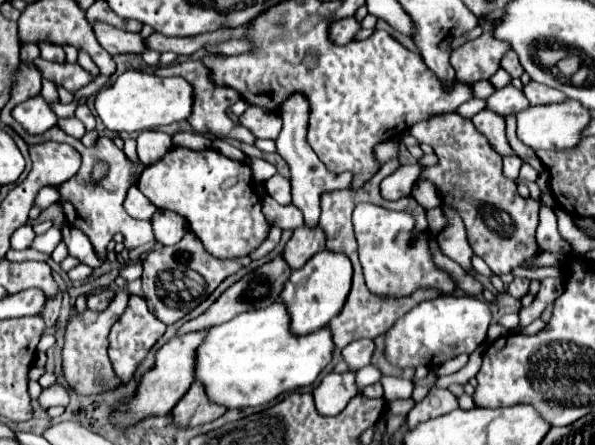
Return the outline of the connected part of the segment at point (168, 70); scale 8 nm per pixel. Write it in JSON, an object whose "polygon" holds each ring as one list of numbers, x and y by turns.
{"polygon":[[188,60,188,62,180,62,180,64,170,64,166,68,142,68,142,72,150,72,156,76,182,76,184,80,188,80,190,84,194,84,194,108,190,114,190,126,194,128,194,132,200,134,214,134,214,138,236,138,240,142,246,144,254,144,254,136,250,130,246,130,244,126,236,126,230,118,228,118,228,108,240,100,240,94,232,88,224,88,224,86,214,86,208,78,208,70,204,64]]}

